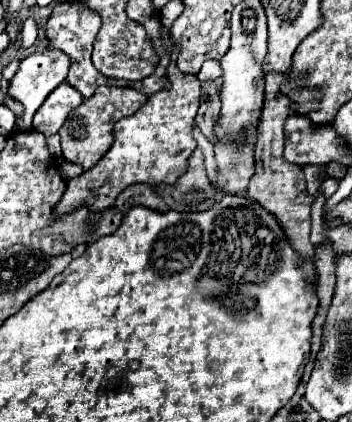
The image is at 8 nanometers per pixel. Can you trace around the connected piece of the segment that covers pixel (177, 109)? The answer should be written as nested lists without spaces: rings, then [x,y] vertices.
[[[174,55],[166,69],[168,89],[160,89],[150,95],[146,105],[130,117],[116,121],[114,125],[114,143],[108,153],[80,177],[68,181],[68,189],[54,213],[68,213],[80,205],[88,205],[94,211],[114,205],[116,195],[130,183],[168,183],[172,185],[186,169],[186,161],[196,149],[192,137],[194,117],[200,105],[200,79],[196,75],[186,75],[176,67]]]

